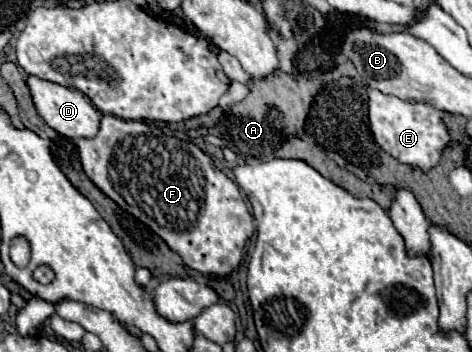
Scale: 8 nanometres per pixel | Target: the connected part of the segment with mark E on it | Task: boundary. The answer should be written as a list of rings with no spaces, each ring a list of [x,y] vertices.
[[[369,89],[369,121],[371,133],[375,141],[397,161],[419,167],[423,171],[435,167],[439,163],[441,151],[449,141],[447,129],[441,123],[443,111],[433,109],[431,105],[421,103],[407,103],[397,97],[383,95],[377,89]]]

